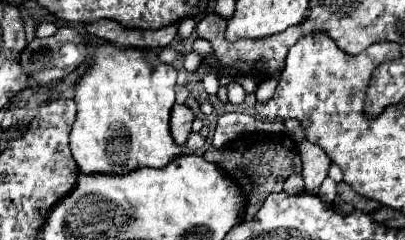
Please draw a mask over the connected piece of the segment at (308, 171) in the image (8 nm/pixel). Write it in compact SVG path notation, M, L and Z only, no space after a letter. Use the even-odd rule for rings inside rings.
M309 141L299 143L299 153L303 159L303 179L305 179L305 191L317 195L319 185L327 177L327 171L331 167L331 159L325 155L323 149Z

